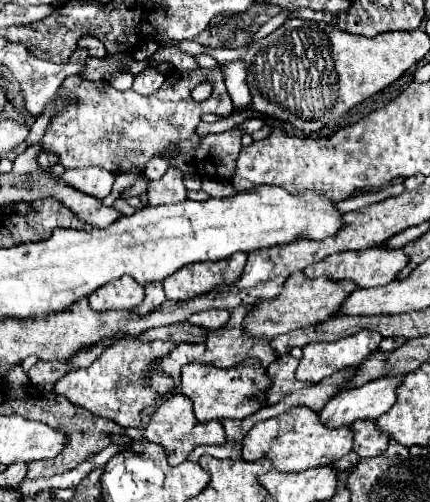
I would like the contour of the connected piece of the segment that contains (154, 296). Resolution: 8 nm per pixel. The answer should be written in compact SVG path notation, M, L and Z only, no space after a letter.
M148 283L146 285L146 297L144 301L136 307L136 311L140 311L140 315L148 315L148 311L152 311L152 307L160 307L160 303L164 303L164 291L162 291L162 283Z

